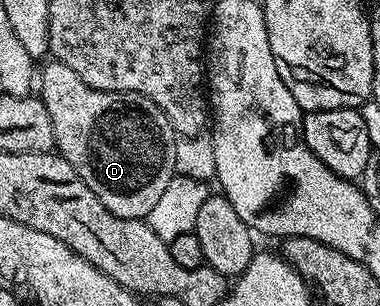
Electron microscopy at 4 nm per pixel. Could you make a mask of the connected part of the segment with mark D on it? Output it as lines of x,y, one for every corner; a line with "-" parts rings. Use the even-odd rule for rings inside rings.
58,62
42,65
41,68
41,99
49,114
49,122
53,124
55,148
58,155
63,156
73,170
101,198
101,206
117,218
143,220
157,206
161,194
165,194
165,186
176,176
174,168
174,152
177,133
171,128
171,123
165,114
148,96
136,92
106,92
91,88
69,66

